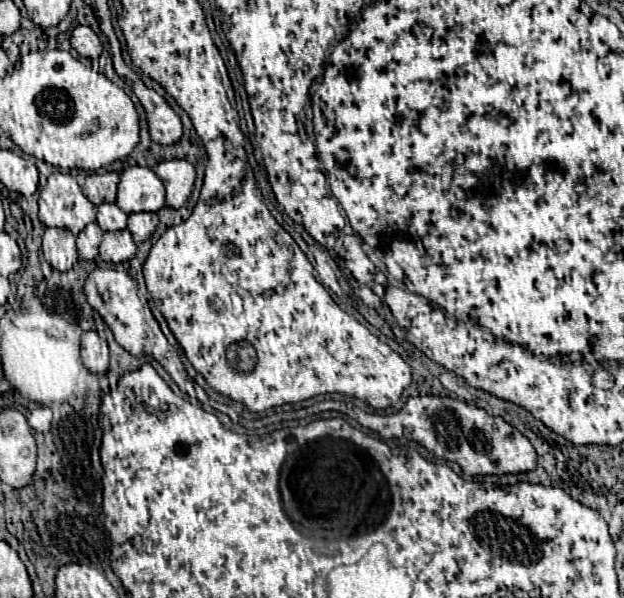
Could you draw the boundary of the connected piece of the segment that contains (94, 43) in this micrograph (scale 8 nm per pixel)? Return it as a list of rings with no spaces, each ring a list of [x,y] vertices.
[[[77,26],[71,34],[71,46],[85,58],[97,60],[101,54],[101,40],[89,26]]]

